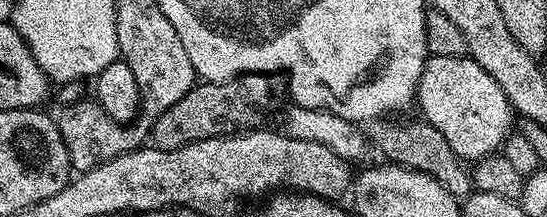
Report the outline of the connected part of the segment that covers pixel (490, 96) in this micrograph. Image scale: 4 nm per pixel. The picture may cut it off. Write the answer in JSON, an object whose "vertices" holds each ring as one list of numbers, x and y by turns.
{"vertices":[[428,55,419,79,417,108,418,104,420,110,423,111,420,112,422,119,429,121,433,130,441,133,445,142,449,142,449,146,453,146,453,154,457,154,464,162,474,162,486,156,496,155,513,132,513,124,511,127,513,109,505,92,469,55,457,58]]}

